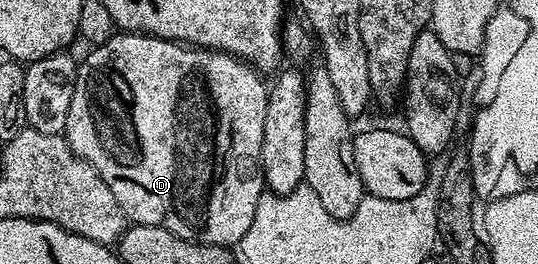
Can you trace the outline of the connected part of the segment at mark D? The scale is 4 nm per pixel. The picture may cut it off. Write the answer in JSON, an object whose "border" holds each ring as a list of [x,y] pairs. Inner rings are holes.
{"border":[[[119,31],[111,40],[91,47],[90,53],[78,65],[78,77],[76,78],[76,90],[72,94],[72,107],[68,109],[68,122],[66,123],[65,137],[68,146],[76,156],[79,156],[84,162],[88,162],[96,170],[96,174],[100,174],[100,178],[104,178],[104,182],[108,186],[108,190],[112,190],[112,194],[116,194],[116,202],[120,202],[120,206],[124,210],[127,221],[136,224],[147,224],[148,226],[160,226],[164,230],[168,230],[172,234],[176,234],[185,240],[195,240],[197,244],[221,244],[223,246],[241,245],[244,234],[248,234],[248,226],[252,226],[252,218],[256,214],[256,206],[258,200],[264,195],[264,181],[262,179],[262,143],[264,142],[264,110],[266,109],[266,93],[268,84],[251,65],[246,61],[238,59],[236,56],[229,56],[227,52],[215,52],[204,48],[195,48],[187,46],[177,40],[162,40],[158,36],[147,36],[141,32],[123,32]]]}

